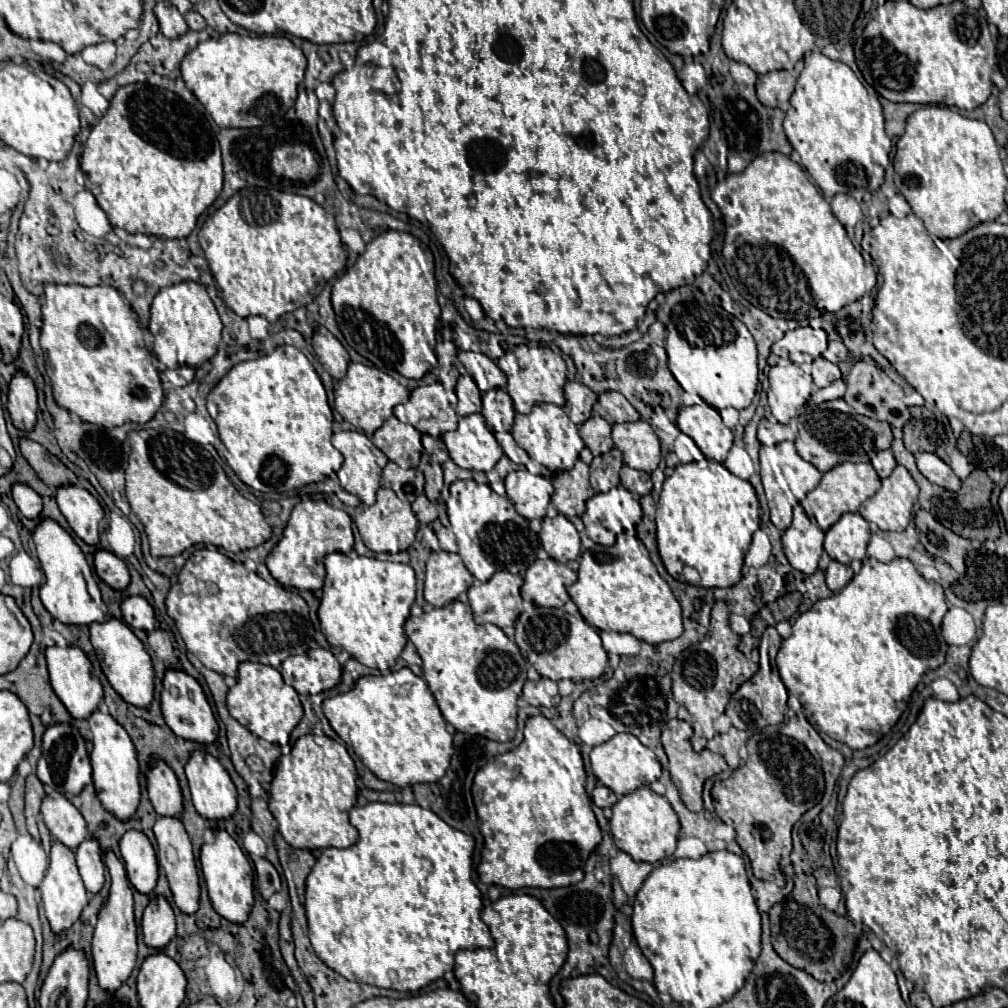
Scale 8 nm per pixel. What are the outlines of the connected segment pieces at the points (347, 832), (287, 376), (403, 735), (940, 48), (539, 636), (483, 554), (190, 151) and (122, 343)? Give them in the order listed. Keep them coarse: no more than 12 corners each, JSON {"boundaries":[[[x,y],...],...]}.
{"boundaries":[[[326,735],[274,769],[268,807],[296,849],[346,849],[356,767]],[[292,345],[234,365],[206,401],[228,465],[284,493],[344,461]],[[408,667],[322,711],[396,787],[438,781],[452,735]],[[886,1],[856,43],[896,103],[976,109],[996,42],[962,1]],[[564,609],[516,619],[516,645],[552,681],[596,679],[598,629]],[[466,479],[446,507],[478,581],[524,575],[538,535],[508,497]],[[116,91],[80,169],[112,227],[188,237],[220,195],[206,117]],[[44,285],[40,345],[60,407],[148,423],[164,391],[108,285]]]}

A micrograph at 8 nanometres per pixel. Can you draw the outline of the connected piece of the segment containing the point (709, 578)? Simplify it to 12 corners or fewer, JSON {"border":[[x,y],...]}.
{"border":[[684,433],[656,505],[674,579],[732,587],[758,529],[748,481]]}

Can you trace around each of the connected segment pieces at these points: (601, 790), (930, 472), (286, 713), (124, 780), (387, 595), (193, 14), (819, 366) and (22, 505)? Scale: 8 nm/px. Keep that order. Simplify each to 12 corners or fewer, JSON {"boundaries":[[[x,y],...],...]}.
{"boundaries":[[[598,783],[592,801],[600,809],[618,801],[606,785]],[[916,453],[920,473],[948,491],[960,479],[934,453]],[[240,663],[230,715],[254,735],[288,745],[304,715],[274,667]],[[94,711],[92,783],[118,821],[140,805],[140,765],[132,739]],[[330,553],[320,631],[386,673],[416,593],[406,563]],[[198,11],[184,15],[192,31],[206,27],[204,17]],[[824,357],[814,359],[816,387],[828,387],[842,377],[838,365]],[[12,487],[14,503],[28,519],[38,519],[42,499],[30,487]]]}

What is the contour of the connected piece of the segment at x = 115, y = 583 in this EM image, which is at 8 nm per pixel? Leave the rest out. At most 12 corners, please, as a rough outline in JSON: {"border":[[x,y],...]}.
{"border":[[96,551],[98,577],[112,589],[130,583],[126,563],[110,551]]}

